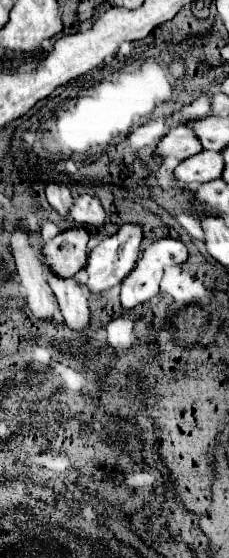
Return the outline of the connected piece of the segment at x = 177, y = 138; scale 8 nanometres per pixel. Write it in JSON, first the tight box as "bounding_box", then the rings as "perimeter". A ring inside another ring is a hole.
{"bounding_box":[152,125,202,159],"perimeter":[[[180,125],[160,139],[160,143],[156,145],[152,155],[154,155],[154,159],[158,159],[158,157],[164,159],[170,155],[174,155],[176,159],[186,159],[186,157],[198,153],[200,149],[202,149],[202,145],[200,145],[198,137],[186,125]]]}

